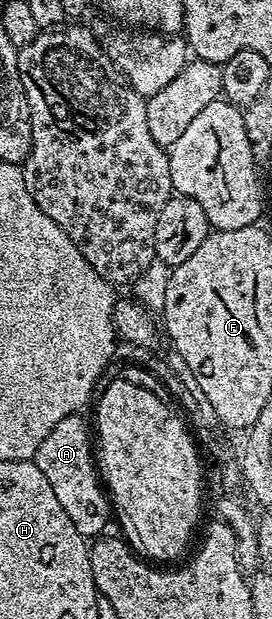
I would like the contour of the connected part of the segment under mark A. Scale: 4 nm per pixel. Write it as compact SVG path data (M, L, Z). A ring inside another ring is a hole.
M83 412L66 415L42 439L42 447L38 447L35 455L36 466L50 479L50 487L54 487L54 495L58 495L58 503L70 515L70 521L78 527L85 539L95 538L103 534L108 520L113 520L114 506L110 494L100 476L98 453L94 448L94 429L84 418Z

